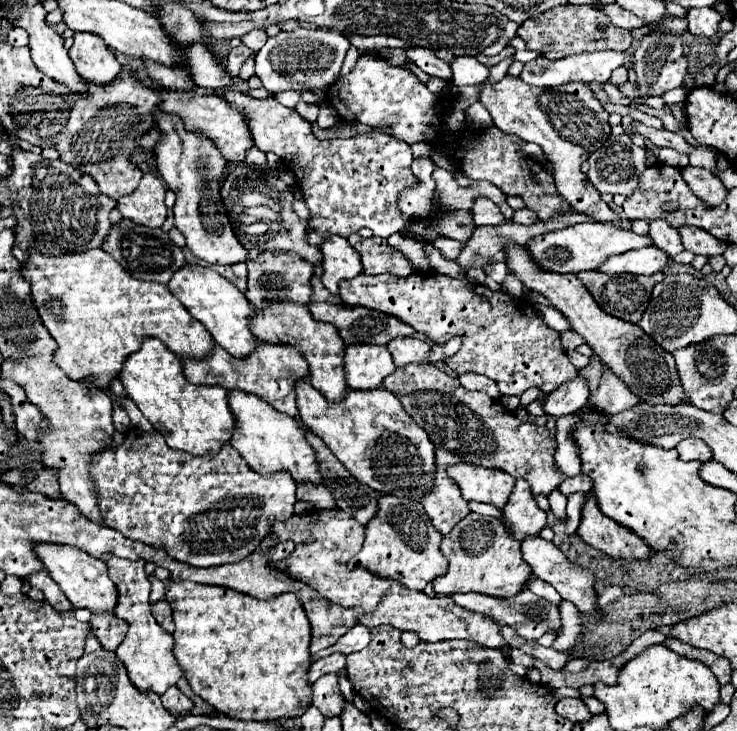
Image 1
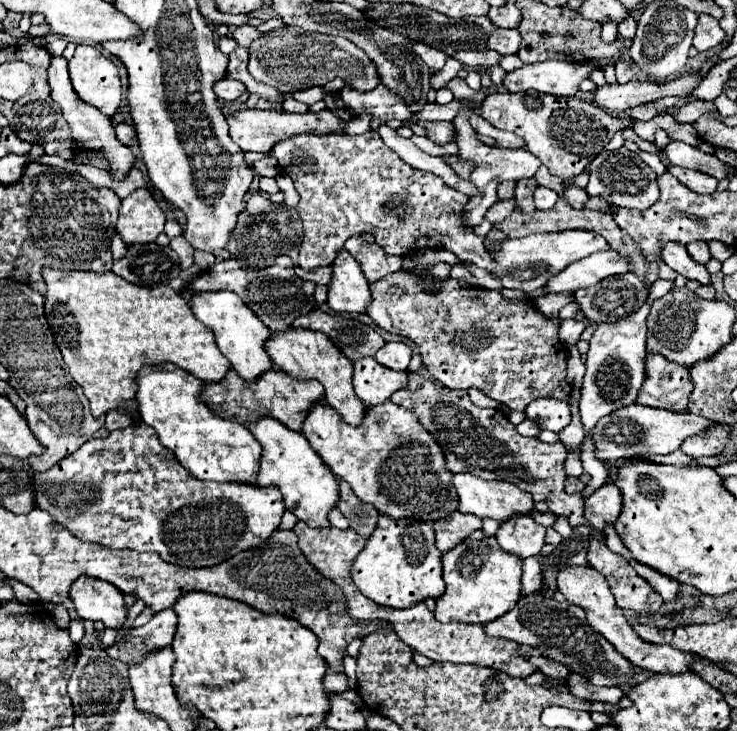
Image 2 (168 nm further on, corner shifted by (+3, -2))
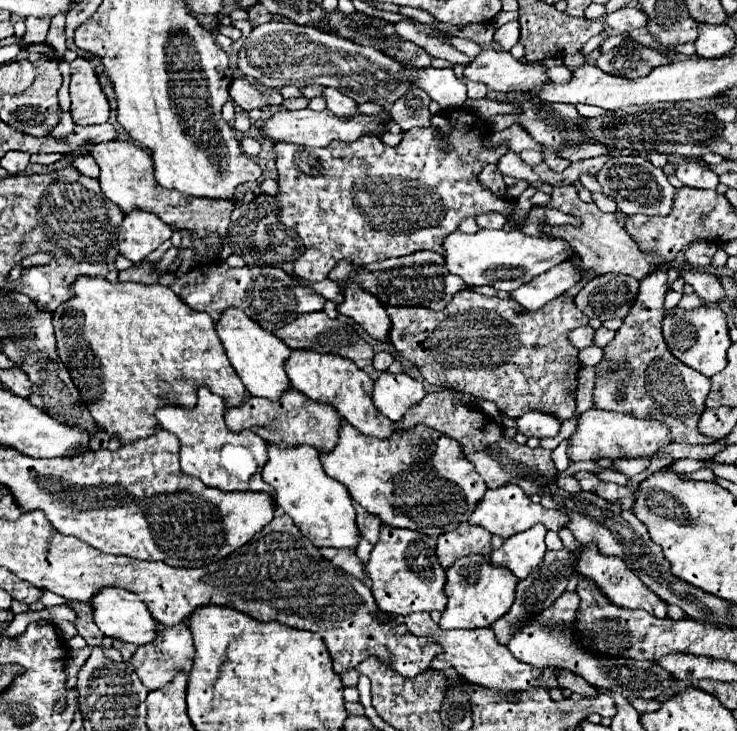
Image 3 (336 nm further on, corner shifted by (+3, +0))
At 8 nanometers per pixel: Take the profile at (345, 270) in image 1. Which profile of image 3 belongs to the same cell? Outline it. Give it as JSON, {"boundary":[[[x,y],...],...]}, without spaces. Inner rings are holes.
{"boundary":[[[345,285],[343,301],[337,305],[337,311],[355,319],[375,339],[387,341],[389,317],[385,307],[371,293],[357,289],[357,285]]]}

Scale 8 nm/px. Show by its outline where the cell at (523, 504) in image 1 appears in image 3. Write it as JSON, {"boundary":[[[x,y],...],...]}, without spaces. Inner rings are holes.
{"boundary":[[[533,525],[503,541],[499,549],[491,553],[493,565],[503,565],[513,571],[517,579],[525,579],[545,555],[545,525]]]}

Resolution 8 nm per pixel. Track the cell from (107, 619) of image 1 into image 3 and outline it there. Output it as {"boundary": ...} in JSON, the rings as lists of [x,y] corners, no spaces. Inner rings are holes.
{"boundary":[[[157,623],[157,637],[149,645],[137,647],[135,655],[129,661],[129,667],[137,673],[141,683],[149,691],[153,691],[153,689],[159,689],[165,683],[169,683],[179,671],[189,673],[189,669],[193,665],[193,657],[195,657],[195,649],[193,649],[193,639],[191,639],[187,625],[175,625],[173,629],[169,629],[169,625]]]}

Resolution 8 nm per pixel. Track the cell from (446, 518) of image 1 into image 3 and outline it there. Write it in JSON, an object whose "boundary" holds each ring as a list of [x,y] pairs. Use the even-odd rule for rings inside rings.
{"boundary":[[[463,521],[457,529],[443,533],[437,539],[437,557],[443,567],[449,567],[455,559],[471,553],[491,553],[491,533],[479,525]]]}

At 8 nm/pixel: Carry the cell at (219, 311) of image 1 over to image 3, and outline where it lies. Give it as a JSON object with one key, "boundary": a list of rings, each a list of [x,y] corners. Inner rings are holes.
{"boundary":[[[225,309],[217,321],[217,335],[227,351],[227,357],[241,377],[245,389],[255,395],[255,397],[265,397],[265,399],[279,399],[285,389],[289,389],[289,377],[283,369],[285,359],[289,357],[291,349],[277,339],[273,333],[261,329],[251,317],[247,317],[241,309]]]}

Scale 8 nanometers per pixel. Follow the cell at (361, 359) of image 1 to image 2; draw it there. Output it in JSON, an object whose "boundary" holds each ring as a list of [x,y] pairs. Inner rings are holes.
{"boundary":[[[365,357],[355,363],[353,387],[357,397],[361,397],[361,401],[367,407],[385,403],[395,391],[407,387],[407,383],[409,381],[405,371],[393,371],[381,367],[373,357]]]}

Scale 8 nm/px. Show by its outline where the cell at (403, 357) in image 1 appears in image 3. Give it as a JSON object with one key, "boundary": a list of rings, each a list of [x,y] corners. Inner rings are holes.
{"boundary":[[[379,351],[379,353],[375,353],[375,357],[373,357],[373,367],[375,367],[377,371],[387,371],[393,361],[395,361],[395,357],[393,357],[391,353]]]}

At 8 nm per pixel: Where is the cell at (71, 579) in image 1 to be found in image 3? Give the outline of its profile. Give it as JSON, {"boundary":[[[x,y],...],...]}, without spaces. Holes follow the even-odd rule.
{"boundary":[[[113,587],[101,589],[101,593],[97,593],[97,597],[93,597],[91,607],[93,607],[93,621],[105,635],[135,643],[135,645],[145,645],[145,643],[153,641],[157,621],[151,617],[149,609],[137,595],[133,595],[125,589],[113,589]]]}

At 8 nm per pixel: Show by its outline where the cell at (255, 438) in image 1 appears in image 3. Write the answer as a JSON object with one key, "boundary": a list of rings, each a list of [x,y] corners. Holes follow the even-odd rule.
{"boundary":[[[267,445],[267,455],[269,461],[263,467],[263,481],[273,485],[277,493],[277,507],[297,523],[301,533],[309,537],[315,547],[357,547],[359,531],[349,491],[343,483],[337,483],[323,471],[317,449],[311,445],[293,449]]]}

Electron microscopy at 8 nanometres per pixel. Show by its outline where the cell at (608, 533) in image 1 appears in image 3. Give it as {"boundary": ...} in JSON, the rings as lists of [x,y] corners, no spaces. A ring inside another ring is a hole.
{"boundary":[[[585,545],[581,559],[577,563],[577,573],[583,575],[585,579],[593,581],[601,589],[601,593],[617,607],[643,609],[655,617],[661,617],[661,619],[667,617],[667,603],[661,601],[647,585],[641,585],[641,581],[637,581],[637,577],[633,577],[633,573],[629,573],[627,565],[619,557],[603,557],[595,545]]]}

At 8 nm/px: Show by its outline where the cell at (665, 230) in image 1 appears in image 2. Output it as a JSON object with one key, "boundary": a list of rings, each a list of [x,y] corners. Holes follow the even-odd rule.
{"boundary":[[[667,243],[665,251],[663,251],[663,261],[677,271],[679,275],[683,275],[685,279],[695,279],[701,285],[711,285],[711,273],[705,269],[705,265],[693,261],[687,253],[685,247],[681,247],[679,243]]]}

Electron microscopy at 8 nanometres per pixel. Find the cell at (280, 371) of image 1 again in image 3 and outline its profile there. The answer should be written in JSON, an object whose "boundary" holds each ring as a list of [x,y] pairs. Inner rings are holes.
{"boundary":[[[287,389],[279,401],[265,401],[263,397],[249,395],[239,407],[225,409],[225,421],[231,431],[251,429],[261,439],[283,447],[291,445],[313,445],[319,451],[329,451],[337,445],[337,429],[341,423],[339,413],[331,405],[309,401],[301,391]]]}

